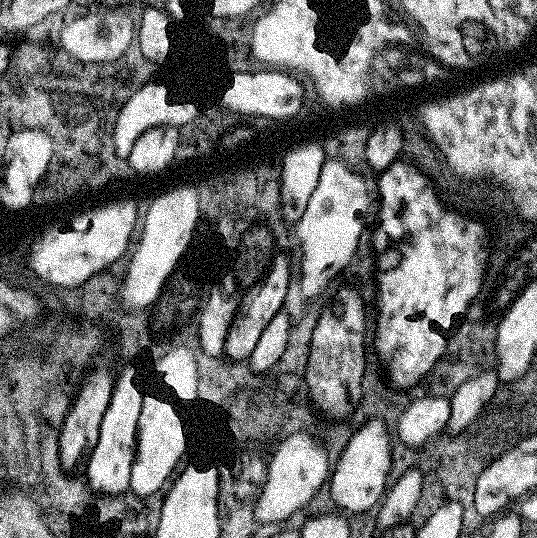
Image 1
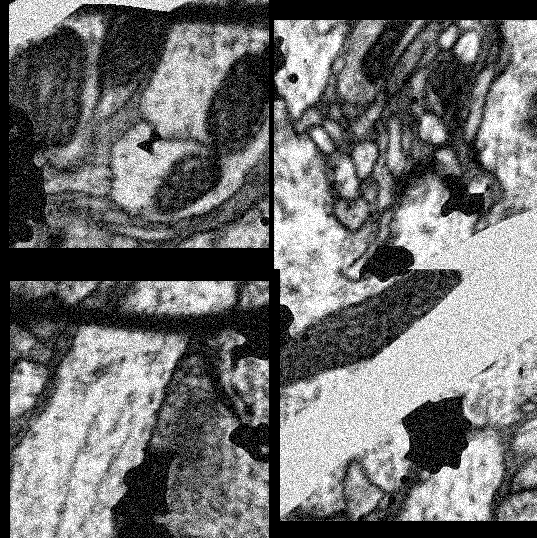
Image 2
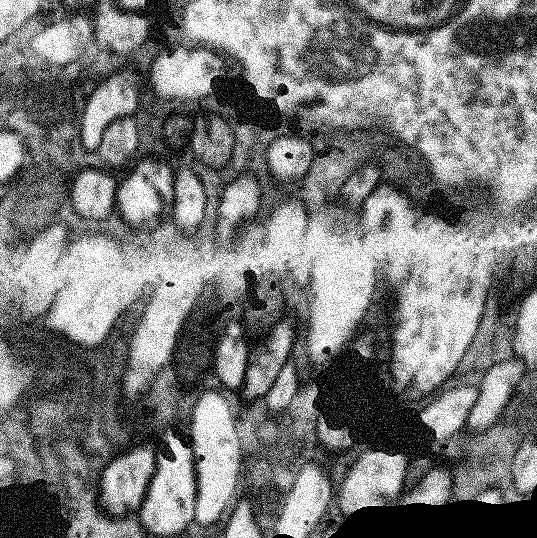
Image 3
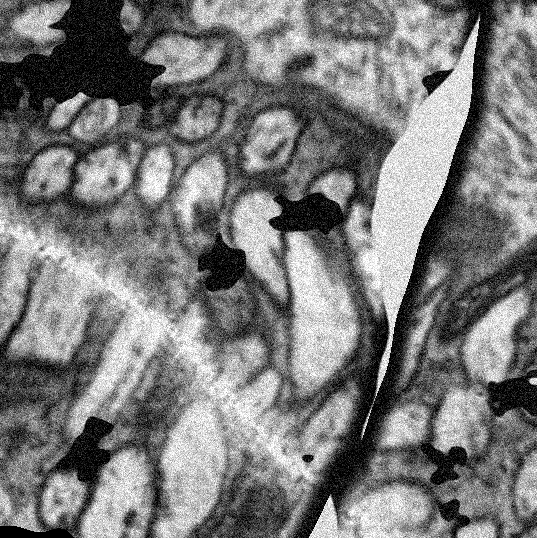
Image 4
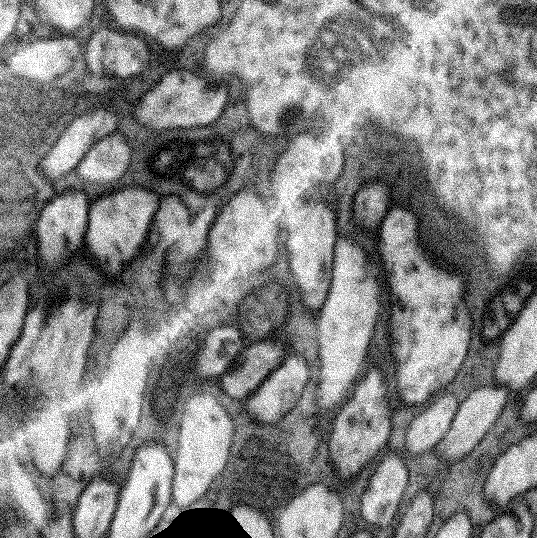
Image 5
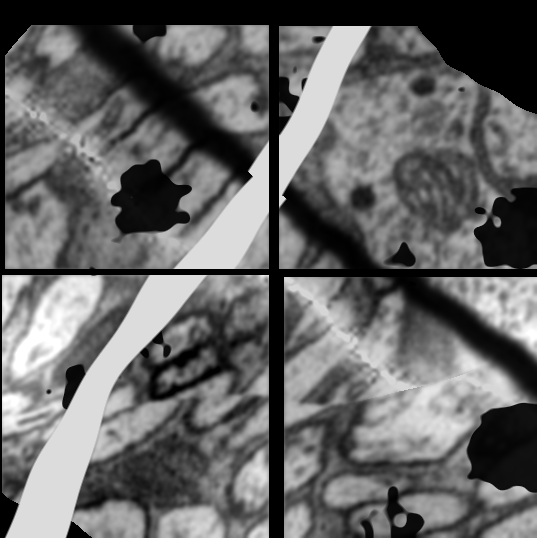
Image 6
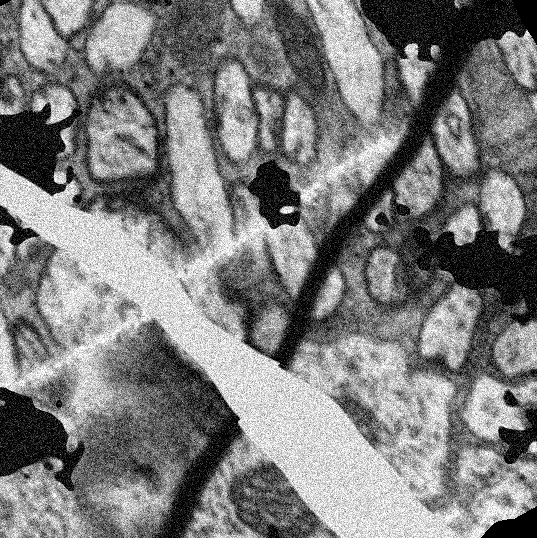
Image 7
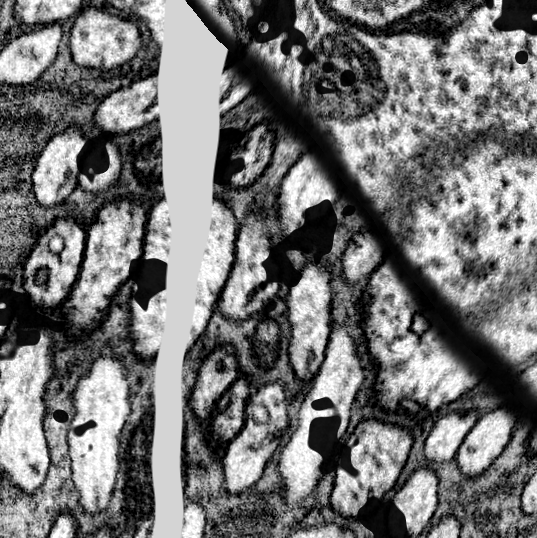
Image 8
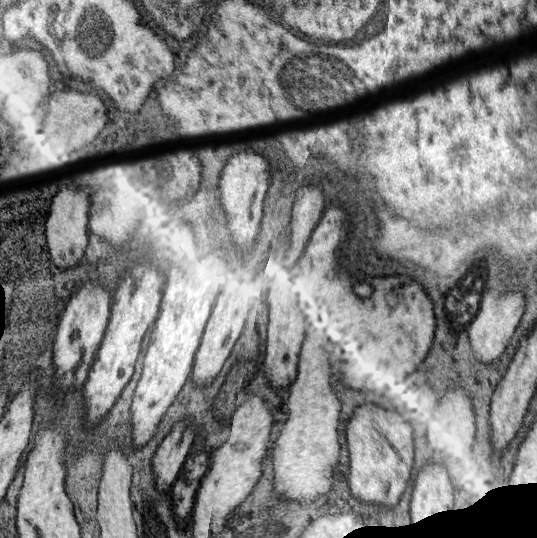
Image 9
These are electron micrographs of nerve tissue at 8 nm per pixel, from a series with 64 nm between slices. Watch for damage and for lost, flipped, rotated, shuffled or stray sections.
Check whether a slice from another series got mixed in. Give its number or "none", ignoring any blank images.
2

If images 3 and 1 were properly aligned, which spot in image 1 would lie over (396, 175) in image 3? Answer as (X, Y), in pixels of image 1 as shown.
(410, 165)

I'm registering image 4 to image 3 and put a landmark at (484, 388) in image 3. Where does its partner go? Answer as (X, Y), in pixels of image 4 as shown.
(447, 397)

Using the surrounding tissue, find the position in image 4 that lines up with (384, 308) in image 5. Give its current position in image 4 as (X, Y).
(359, 345)

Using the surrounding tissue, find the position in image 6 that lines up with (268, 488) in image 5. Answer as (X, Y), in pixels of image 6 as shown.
(171, 483)

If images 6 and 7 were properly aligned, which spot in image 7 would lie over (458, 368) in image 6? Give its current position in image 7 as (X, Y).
(107, 403)

